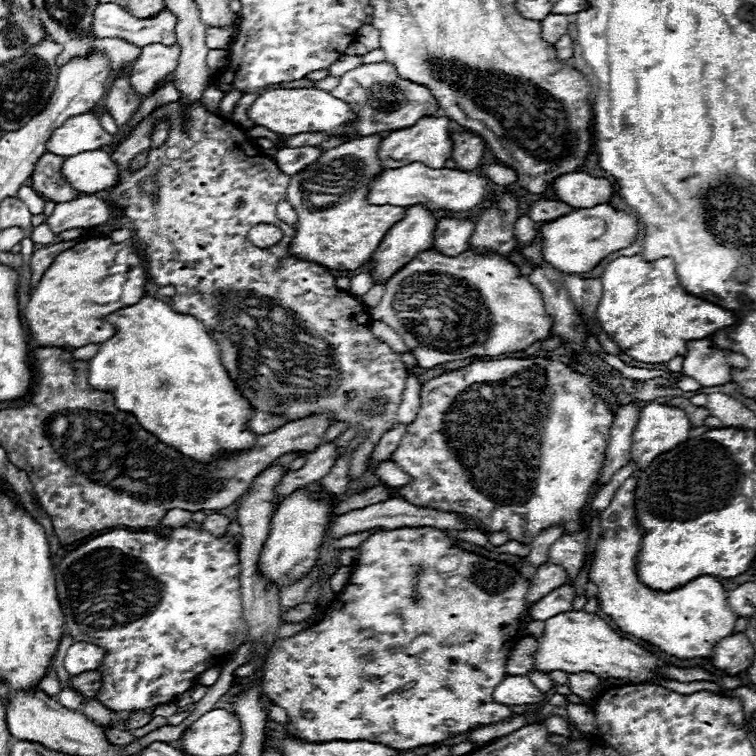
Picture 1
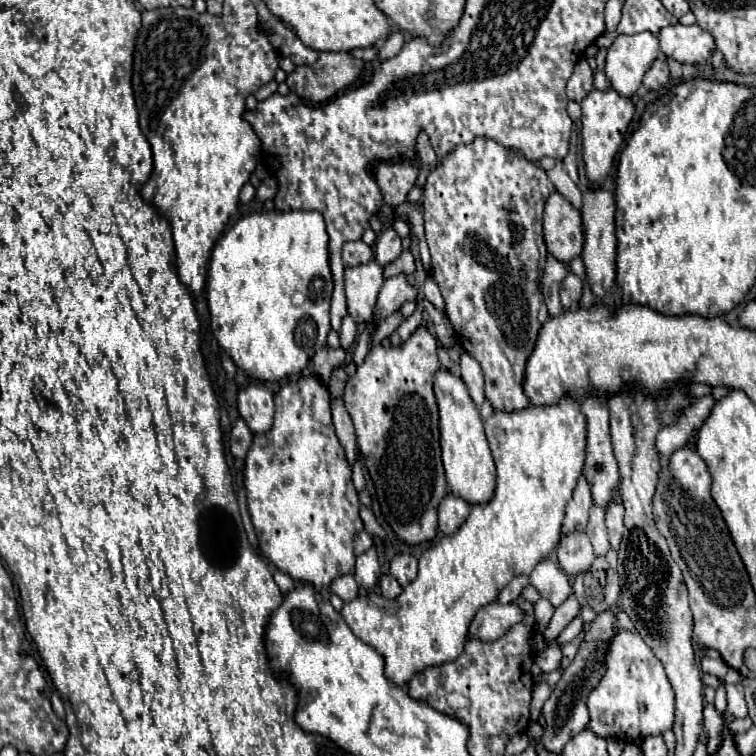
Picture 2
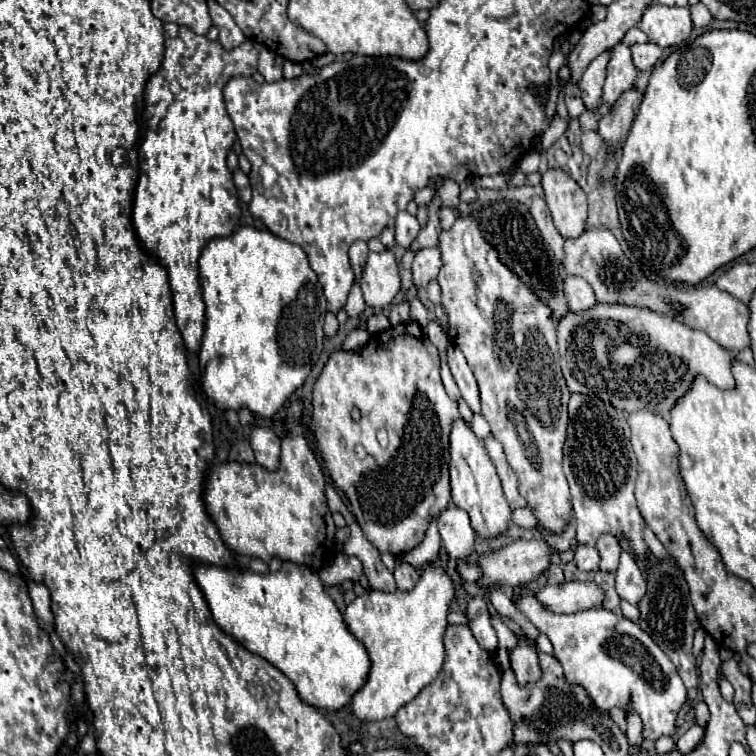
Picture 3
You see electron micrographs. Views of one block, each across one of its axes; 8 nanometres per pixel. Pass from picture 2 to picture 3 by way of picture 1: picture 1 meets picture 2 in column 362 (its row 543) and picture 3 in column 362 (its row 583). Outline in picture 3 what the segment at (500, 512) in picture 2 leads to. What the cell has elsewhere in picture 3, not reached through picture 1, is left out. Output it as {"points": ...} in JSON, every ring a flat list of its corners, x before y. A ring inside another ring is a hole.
{"points":[[428,566,410,592,370,590,348,604,344,620,348,630,366,646,372,670,368,682,352,698,350,708,360,720,384,720,394,716,404,704,412,702,430,686,446,660,444,632,448,612,456,596,456,582,442,566]]}

